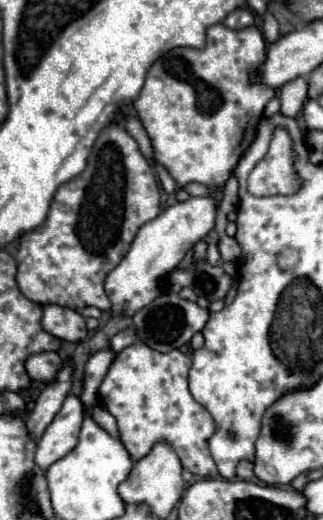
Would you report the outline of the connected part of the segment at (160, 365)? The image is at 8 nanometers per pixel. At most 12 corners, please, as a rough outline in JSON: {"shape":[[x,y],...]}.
{"shape":[[117,353],[99,401],[133,463],[167,443],[219,477],[217,423],[189,391],[191,357]]}

